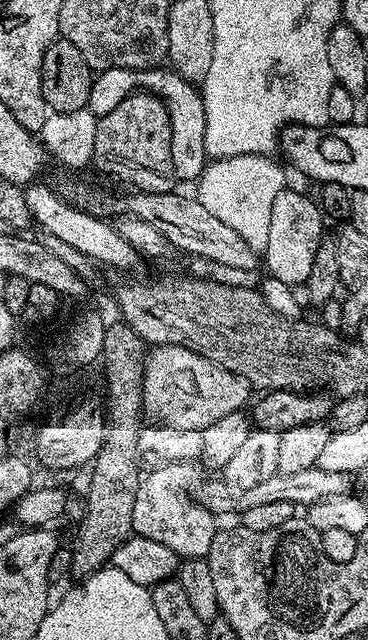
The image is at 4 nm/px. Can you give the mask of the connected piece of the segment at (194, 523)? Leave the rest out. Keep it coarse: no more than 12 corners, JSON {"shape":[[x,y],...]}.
{"shape":[[191,465],[142,476],[133,535],[205,558],[216,517],[188,491]]}

